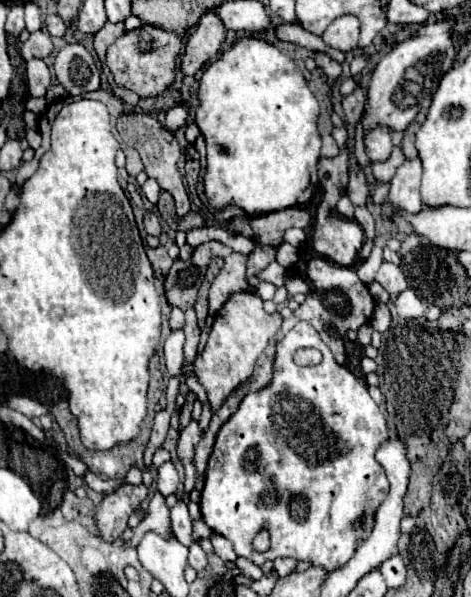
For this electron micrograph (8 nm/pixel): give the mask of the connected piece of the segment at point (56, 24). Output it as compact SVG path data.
M47 16L45 28L49 30L51 36L65 36L65 26L63 26L63 20L59 16Z

